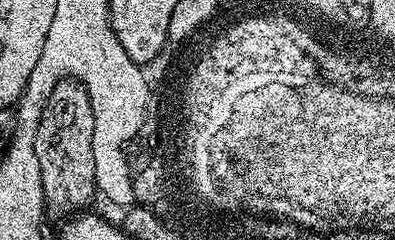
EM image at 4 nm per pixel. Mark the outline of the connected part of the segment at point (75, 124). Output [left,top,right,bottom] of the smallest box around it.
[34,80,97,216]

